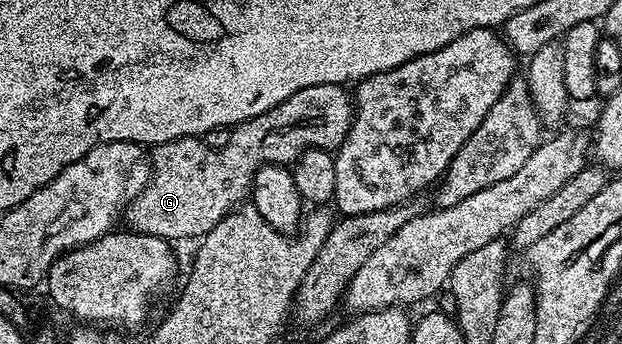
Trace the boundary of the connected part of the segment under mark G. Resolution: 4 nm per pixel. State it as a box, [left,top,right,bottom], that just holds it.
[123,83,354,243]

